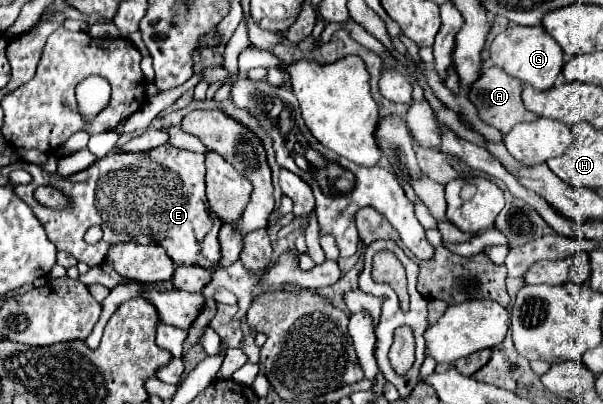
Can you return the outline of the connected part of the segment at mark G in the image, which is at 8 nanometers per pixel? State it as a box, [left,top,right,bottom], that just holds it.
[489,26,563,90]

